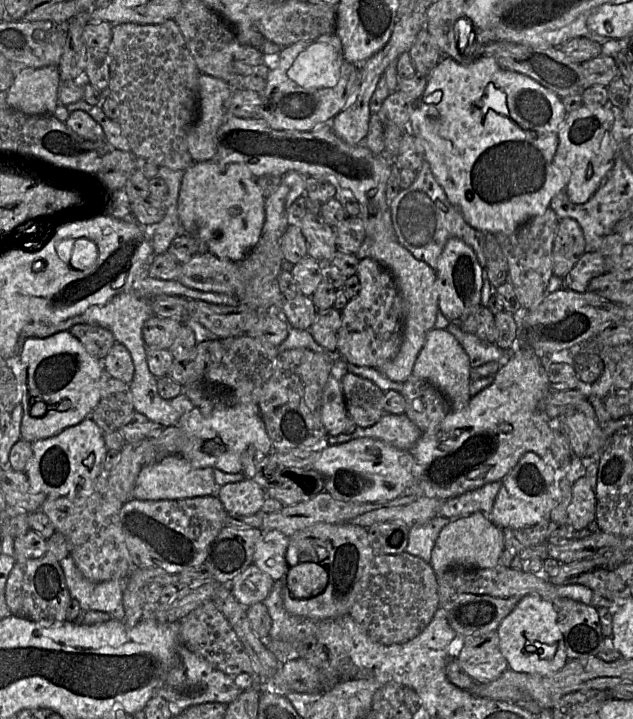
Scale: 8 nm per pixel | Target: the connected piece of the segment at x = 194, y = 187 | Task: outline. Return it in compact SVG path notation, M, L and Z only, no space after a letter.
M214 160L194 162L184 173L178 199L182 229L204 243L220 259L240 262L260 241L265 222L265 197L256 177L238 163L219 164Z

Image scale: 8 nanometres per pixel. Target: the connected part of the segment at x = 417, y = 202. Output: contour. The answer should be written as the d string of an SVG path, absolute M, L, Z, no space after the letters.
M423 160L421 167L417 171L414 182L408 188L401 189L397 196L389 203L389 206L392 224L398 242L409 250L416 259L427 263L436 271L438 258L442 253L446 242L449 238L456 237L464 241L474 250L484 275L486 270L486 257L483 247L478 242L479 234L483 232L479 232L468 226L469 224L464 220L459 209L448 200L445 191L434 177L427 160Z

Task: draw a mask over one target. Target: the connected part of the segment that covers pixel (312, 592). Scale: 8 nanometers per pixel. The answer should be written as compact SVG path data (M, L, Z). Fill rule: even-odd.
M306 562L289 568L287 585L298 599L310 599L319 595L328 581L327 570L319 564Z

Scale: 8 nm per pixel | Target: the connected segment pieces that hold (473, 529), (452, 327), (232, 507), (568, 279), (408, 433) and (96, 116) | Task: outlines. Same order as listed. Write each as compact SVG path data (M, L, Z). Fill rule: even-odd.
M476 512L444 526L437 537L429 563L437 576L455 567L488 569L498 565L504 549L505 542L502 529L490 520L490 516Z
M450 323L446 331L452 334L463 348L471 369L491 361L503 363L513 351L502 350L495 343L485 343L475 335L462 330L457 323Z
M249 479L219 487L217 496L228 515L237 516L259 513L267 497L265 489Z
M585 252L570 272L563 278L563 289L584 293L589 282L606 273L605 257L599 252Z
M385 414L370 427L361 428L357 426L351 434L327 437L326 444L341 444L353 439L368 437L383 441L401 450L410 450L421 434L419 428L405 414Z
M83 99L72 104L68 104L66 109L69 112L83 111L90 115L103 129L105 140L112 149L124 152L131 151L130 145L123 135L120 124L117 120L108 118L100 106L93 106Z

